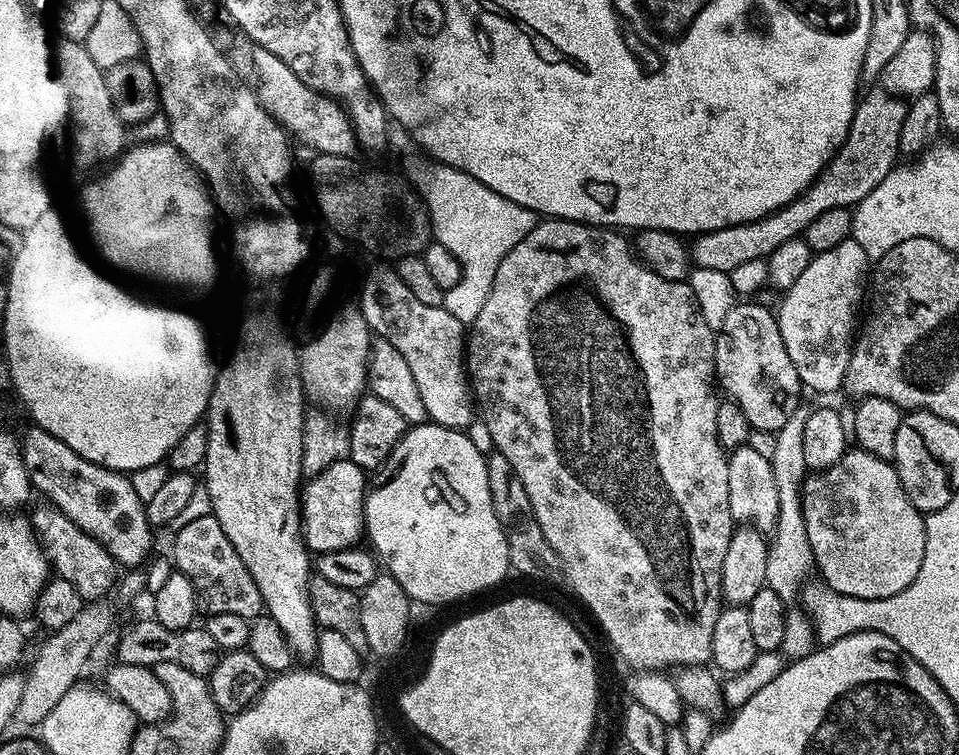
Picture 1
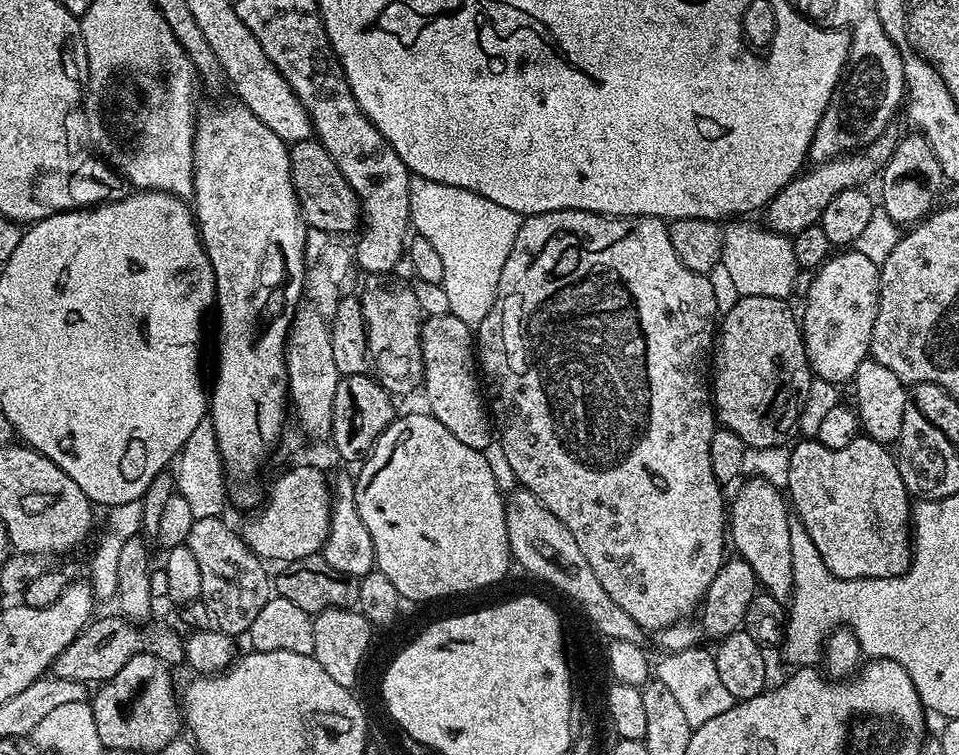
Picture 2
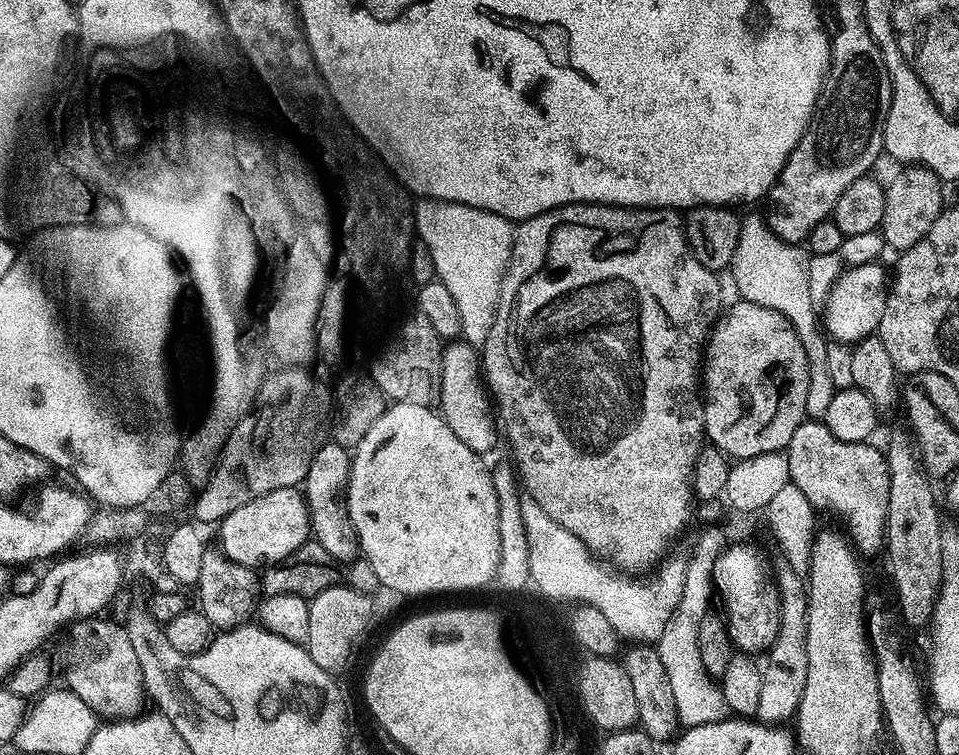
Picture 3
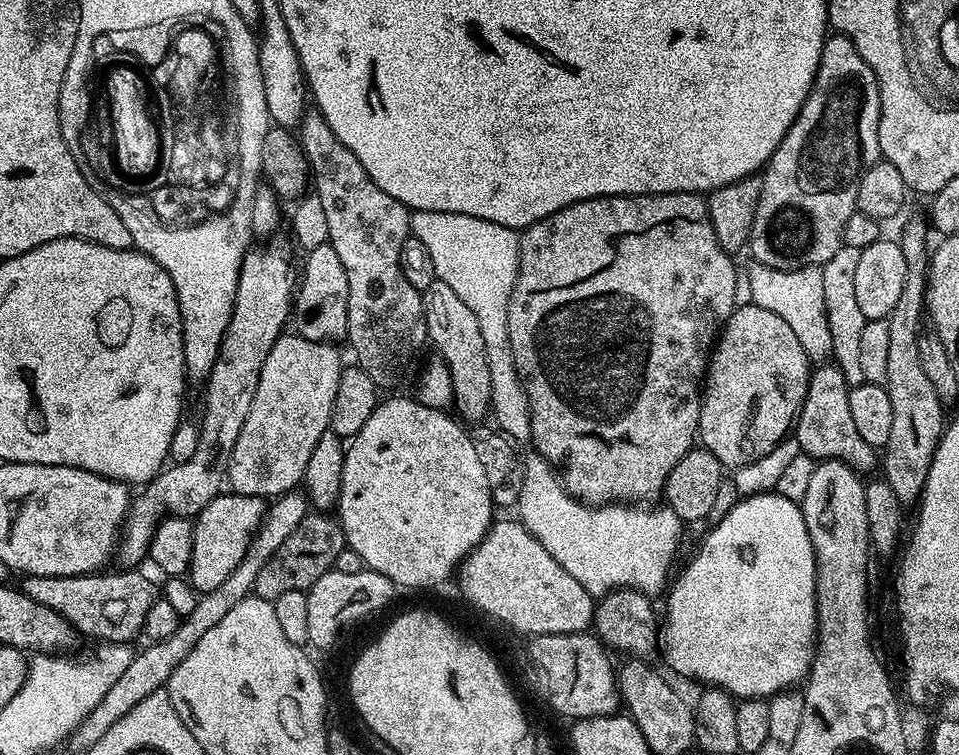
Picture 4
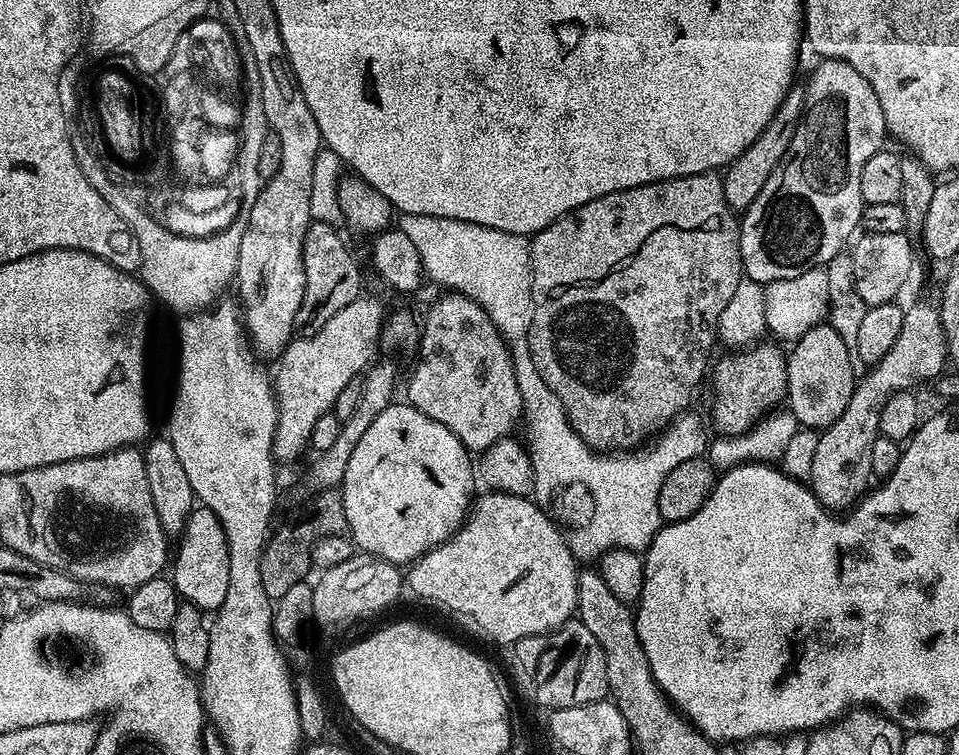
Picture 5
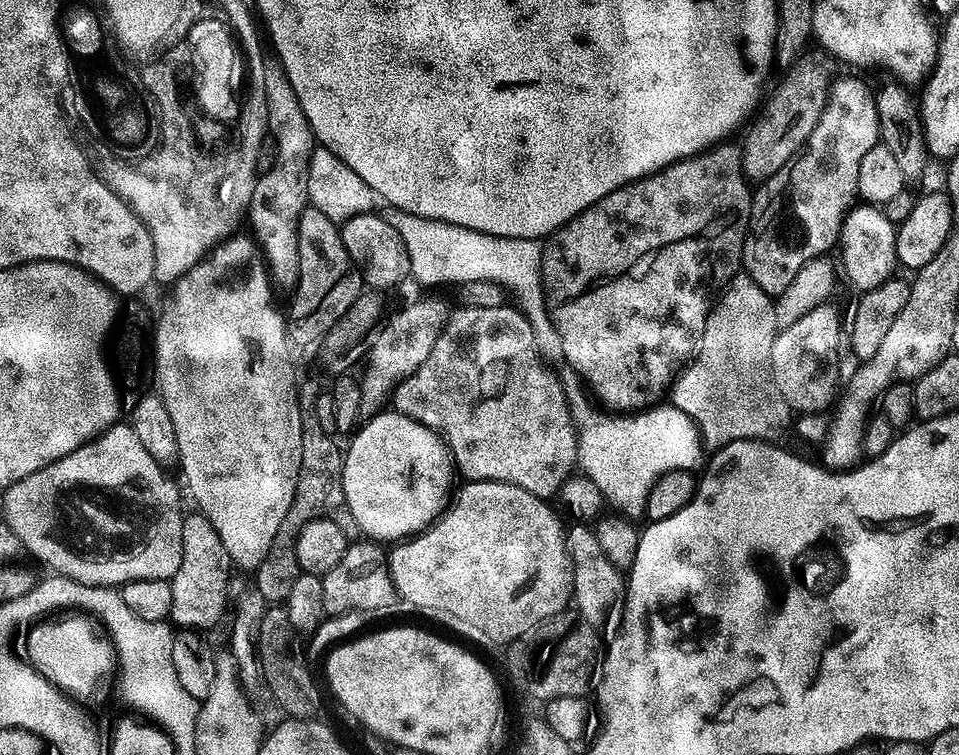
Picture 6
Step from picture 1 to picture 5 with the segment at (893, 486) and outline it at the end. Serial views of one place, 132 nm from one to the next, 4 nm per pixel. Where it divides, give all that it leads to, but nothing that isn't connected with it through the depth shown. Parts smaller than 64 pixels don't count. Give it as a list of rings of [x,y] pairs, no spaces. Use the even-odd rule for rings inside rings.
[[[825,322],[806,330],[802,338],[791,345],[792,353],[787,353],[788,383],[786,408],[794,414],[797,425],[808,430],[823,430],[830,427],[849,405],[858,383],[858,372],[852,369],[853,353],[846,342]]]

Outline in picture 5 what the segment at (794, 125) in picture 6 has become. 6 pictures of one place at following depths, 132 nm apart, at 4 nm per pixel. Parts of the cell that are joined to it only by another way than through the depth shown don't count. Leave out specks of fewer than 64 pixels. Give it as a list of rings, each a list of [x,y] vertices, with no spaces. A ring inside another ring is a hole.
[[[793,86],[784,94],[784,101],[777,104],[774,118],[768,120],[768,124],[758,134],[758,138],[750,145],[742,155],[737,158],[733,164],[723,169],[722,179],[724,181],[724,193],[726,202],[731,206],[732,211],[737,214],[747,212],[748,207],[762,194],[762,186],[766,186],[766,178],[782,162],[786,150],[796,133],[796,127],[800,124],[800,118],[804,115],[804,95],[805,89],[799,86]]]

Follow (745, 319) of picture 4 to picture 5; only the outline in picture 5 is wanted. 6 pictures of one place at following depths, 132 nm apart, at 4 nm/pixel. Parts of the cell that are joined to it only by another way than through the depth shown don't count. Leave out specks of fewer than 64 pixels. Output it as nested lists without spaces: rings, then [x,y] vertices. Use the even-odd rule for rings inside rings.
[[[760,342],[748,349],[729,353],[728,355],[730,356],[724,357],[717,366],[715,363],[715,366],[713,367],[712,375],[714,374],[714,400],[712,402],[712,408],[714,410],[714,422],[722,430],[721,433],[724,433],[725,435],[743,435],[744,433],[747,433],[750,429],[755,427],[758,420],[763,419],[764,416],[766,416],[776,406],[774,404],[779,399],[781,401],[785,397],[788,383],[787,357],[785,356],[783,350],[781,352],[778,348],[780,347],[779,345],[776,345],[775,343],[772,343],[773,345],[764,343],[765,342]]]

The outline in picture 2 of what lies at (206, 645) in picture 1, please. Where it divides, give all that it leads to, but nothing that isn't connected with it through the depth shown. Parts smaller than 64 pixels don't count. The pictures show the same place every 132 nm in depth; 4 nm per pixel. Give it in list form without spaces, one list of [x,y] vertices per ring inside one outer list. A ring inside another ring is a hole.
[[[116,614],[104,616],[101,620],[93,619],[80,631],[78,638],[74,638],[70,646],[66,646],[66,650],[58,654],[58,658],[50,669],[51,675],[96,686],[105,680],[114,678],[114,674],[118,674],[118,670],[122,670],[122,666],[126,666],[126,662],[130,662],[130,658],[134,658],[134,654],[139,652],[154,654],[162,663],[169,666],[185,663],[185,637],[183,635],[179,636],[172,628],[140,628],[144,627]]]

